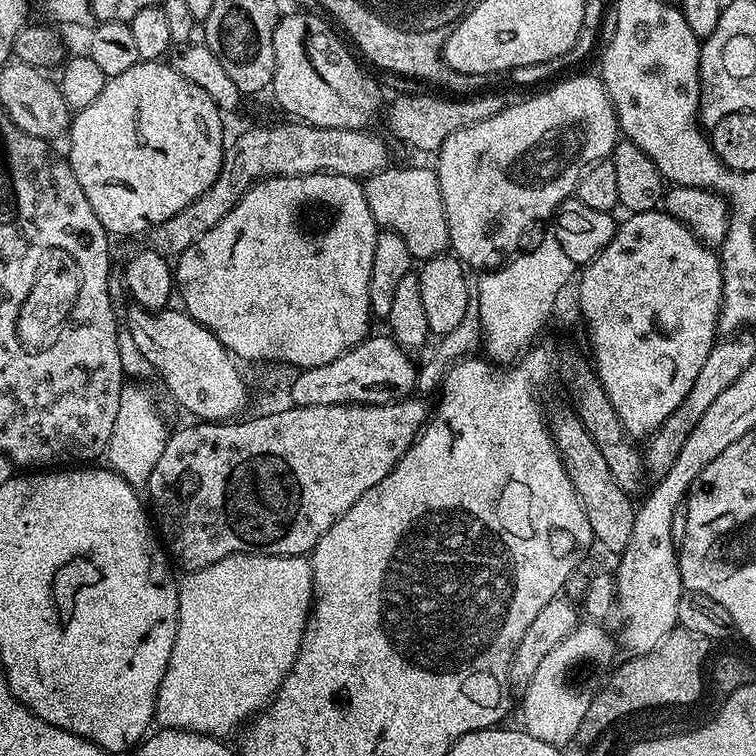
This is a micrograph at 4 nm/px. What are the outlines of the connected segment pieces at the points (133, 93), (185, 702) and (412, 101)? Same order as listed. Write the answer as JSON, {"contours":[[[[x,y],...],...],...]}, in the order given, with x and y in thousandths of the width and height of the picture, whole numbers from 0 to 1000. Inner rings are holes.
{"contours":[[[[184,79],[172,93],[144,101],[135,114],[135,124],[97,152],[89,176],[87,210],[95,222],[108,257],[114,257],[130,294],[149,313],[180,312],[197,302],[220,294],[241,272],[251,272],[288,233],[294,220],[299,184],[296,164],[288,140],[251,103],[241,103],[235,93],[217,79]]],[[[313,733],[294,738],[282,746],[274,746],[267,754],[250,757],[242,765],[245,767],[239,766],[235,772],[238,815],[233,819],[233,843],[230,844],[230,854],[225,860],[225,876],[220,881],[220,892],[214,892],[214,902],[206,919],[204,952],[212,963],[246,963],[250,968],[265,968],[269,974],[302,976],[302,972],[312,962],[316,964],[324,955],[332,954],[340,942],[353,938],[360,929],[360,922],[370,911],[378,892],[386,885],[394,870],[399,839],[402,829],[407,827],[407,812],[413,803],[413,742],[407,735]]],[[[646,119],[639,124],[624,124],[618,130],[594,130],[587,127],[529,127],[513,143],[513,169],[537,190],[546,190],[556,201],[581,202],[585,188],[590,188],[590,183],[595,177],[601,177],[601,172],[611,172],[623,164],[632,161],[643,161],[643,156],[653,156],[653,151],[659,151],[669,140],[669,132],[661,127],[655,127],[655,120]]]]}

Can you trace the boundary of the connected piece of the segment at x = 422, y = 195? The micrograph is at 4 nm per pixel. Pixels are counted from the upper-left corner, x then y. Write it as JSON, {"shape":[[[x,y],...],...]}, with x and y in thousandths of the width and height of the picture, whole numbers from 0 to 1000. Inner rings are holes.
{"shape":[[[515,220],[505,224],[504,228],[485,234],[480,239],[480,245],[481,261],[489,272],[489,283],[497,290],[499,298],[504,303],[532,310],[532,315],[540,319],[546,345],[560,347],[575,339],[589,337],[594,332],[590,278],[585,267],[585,251],[577,234],[575,221],[522,222],[522,220]]]}

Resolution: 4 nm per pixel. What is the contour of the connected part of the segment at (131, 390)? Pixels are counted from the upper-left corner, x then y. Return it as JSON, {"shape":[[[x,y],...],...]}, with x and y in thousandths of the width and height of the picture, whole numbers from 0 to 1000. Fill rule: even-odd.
{"shape":[[[168,507],[157,528],[151,567],[143,586],[140,608],[149,623],[176,643],[194,639],[198,623],[213,604],[222,578],[216,556],[212,553],[200,524],[185,511]],[[144,608],[144,610],[143,610]]]}

